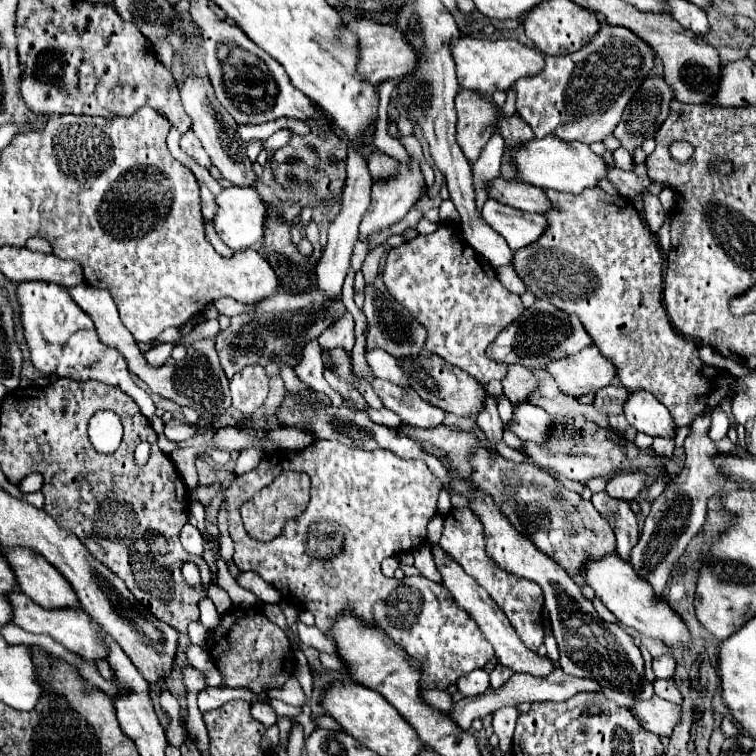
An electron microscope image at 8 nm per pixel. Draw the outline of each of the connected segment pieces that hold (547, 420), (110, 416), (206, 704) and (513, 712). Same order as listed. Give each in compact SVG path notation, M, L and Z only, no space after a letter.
M521 403L513 411L513 423L507 427L513 431L521 441L531 441L531 443L545 443L547 435L551 433L553 419L541 409L531 403Z
M101 409L89 419L89 441L99 453L115 453L123 435L121 419L115 411Z
M207 687L199 693L199 709L201 713L211 711L211 709L219 709L225 705L225 701L231 699L245 699L245 701L269 701L269 697L261 697L259 693L253 693L247 687L225 687L225 689L215 689L215 687Z
M511 705L511 707L501 707L495 715L493 715L493 729L495 735L499 737L499 747L501 751L509 751L511 749L511 741L513 741L513 731L515 731L515 723L519 717L519 707Z

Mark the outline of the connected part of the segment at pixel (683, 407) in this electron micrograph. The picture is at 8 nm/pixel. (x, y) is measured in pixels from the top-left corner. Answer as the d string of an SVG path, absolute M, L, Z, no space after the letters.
M599 187L579 195L559 191L547 191L547 195L553 203L553 209L545 213L549 227L537 243L517 251L513 267L537 299L549 301L565 313L575 313L581 319L593 343L607 359L611 359L617 367L617 379L629 391L653 393L665 407L669 407L677 427L689 425L703 409L707 409L707 405L713 409L721 401L731 401L739 391L745 391L745 385L737 377L699 359L699 341L675 333L663 305L665 255L657 235L649 231L629 199L611 197Z

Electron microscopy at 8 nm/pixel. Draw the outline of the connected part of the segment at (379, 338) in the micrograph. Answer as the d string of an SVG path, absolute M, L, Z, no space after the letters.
M377 273L377 279L371 285L365 285L365 307L363 313L369 323L369 335L367 335L367 345L365 349L383 349L389 355L397 359L407 359L407 357L419 357L425 353L425 339L427 339L427 329L405 309L401 307L387 291L383 283L383 273Z

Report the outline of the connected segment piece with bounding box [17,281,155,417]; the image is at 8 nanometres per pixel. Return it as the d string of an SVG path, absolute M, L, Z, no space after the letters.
M25 281L19 285L17 295L21 301L21 319L25 325L31 361L39 371L79 381L97 379L107 385L117 385L139 403L147 417L155 415L153 399L133 383L125 357L115 347L101 343L93 319L67 295L65 287L47 281Z

